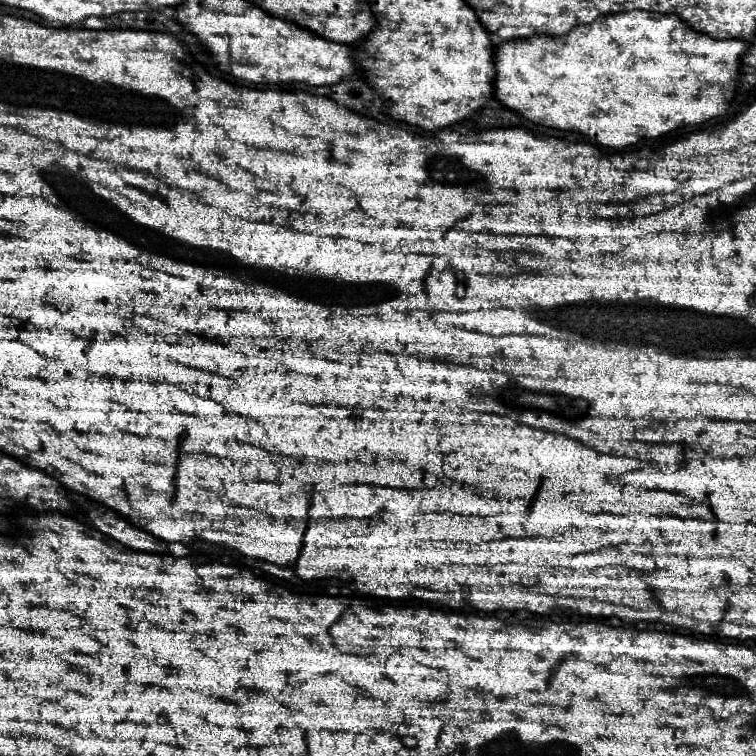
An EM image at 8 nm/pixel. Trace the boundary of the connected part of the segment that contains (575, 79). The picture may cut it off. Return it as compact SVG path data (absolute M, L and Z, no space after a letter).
M633 11L633 13L619 13L613 17L605 17L605 21L593 21L593 25L581 25L573 31L569 31L565 37L533 37L533 41L507 41L499 43L497 47L497 99L517 111L523 113L529 121L535 121L539 125L565 129L565 131L579 131L595 141L599 141L605 147L621 149L631 147L635 143L641 143L645 139L655 139L667 131L673 131L681 125L697 125L713 117L721 117L729 111L731 99L737 89L737 77L739 77L739 65L741 57L749 49L749 43L741 39L713 39L707 33L699 33L691 29L681 17L661 15L661 13L645 13L645 11Z

